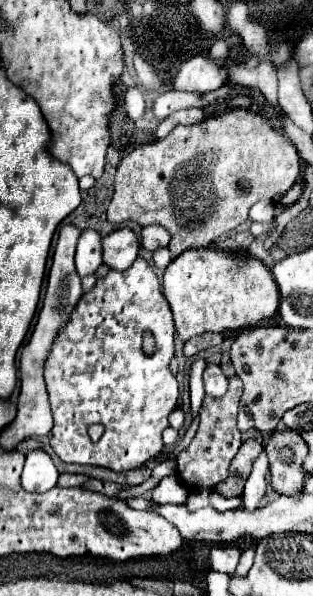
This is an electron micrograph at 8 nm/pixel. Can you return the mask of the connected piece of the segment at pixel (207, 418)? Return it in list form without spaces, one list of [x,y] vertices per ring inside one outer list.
[[[230,376],[228,392],[222,398],[206,396],[200,410],[200,428],[188,448],[184,448],[178,460],[178,476],[194,488],[214,488],[218,482],[226,480],[228,466],[236,456],[238,448],[242,446],[242,432],[236,426],[238,418],[238,402],[242,396],[242,380],[238,376]]]

